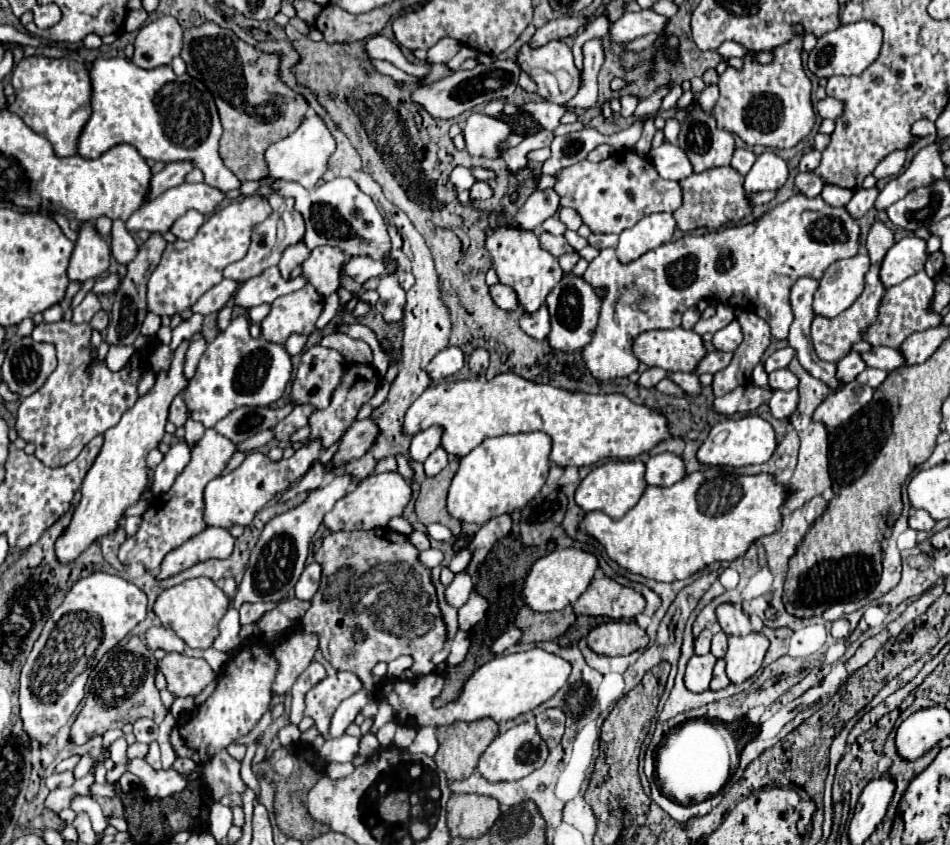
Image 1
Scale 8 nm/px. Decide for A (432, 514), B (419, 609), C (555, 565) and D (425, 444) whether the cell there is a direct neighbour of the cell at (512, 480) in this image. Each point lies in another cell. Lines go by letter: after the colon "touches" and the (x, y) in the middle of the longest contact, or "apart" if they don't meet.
A: touches (447, 494)
B: apart
C: apart
D: apart

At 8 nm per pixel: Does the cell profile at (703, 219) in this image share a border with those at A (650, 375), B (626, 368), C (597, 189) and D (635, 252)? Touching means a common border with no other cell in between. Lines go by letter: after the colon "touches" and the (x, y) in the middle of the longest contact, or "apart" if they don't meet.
A: apart
B: touches (723, 226)
C: touches (681, 196)
D: touches (674, 219)

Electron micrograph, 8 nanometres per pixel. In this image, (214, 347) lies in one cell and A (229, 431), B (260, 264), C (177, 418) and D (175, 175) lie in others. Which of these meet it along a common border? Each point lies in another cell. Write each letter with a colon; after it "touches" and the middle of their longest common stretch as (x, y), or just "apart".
A: touches (240, 407)
B: apart
C: touches (184, 401)
D: apart

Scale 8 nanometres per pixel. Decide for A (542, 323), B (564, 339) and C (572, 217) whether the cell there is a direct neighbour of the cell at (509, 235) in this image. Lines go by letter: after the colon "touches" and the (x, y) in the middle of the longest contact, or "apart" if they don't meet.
A: touches (534, 311)
B: touches (552, 289)
C: apart

